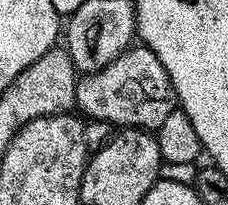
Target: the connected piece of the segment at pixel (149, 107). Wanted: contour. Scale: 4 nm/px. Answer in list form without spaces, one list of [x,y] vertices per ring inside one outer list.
[[[132,46],[112,63],[83,77],[76,86],[75,103],[87,117],[102,118],[122,128],[152,130],[173,115],[174,93],[159,58],[149,48]]]

